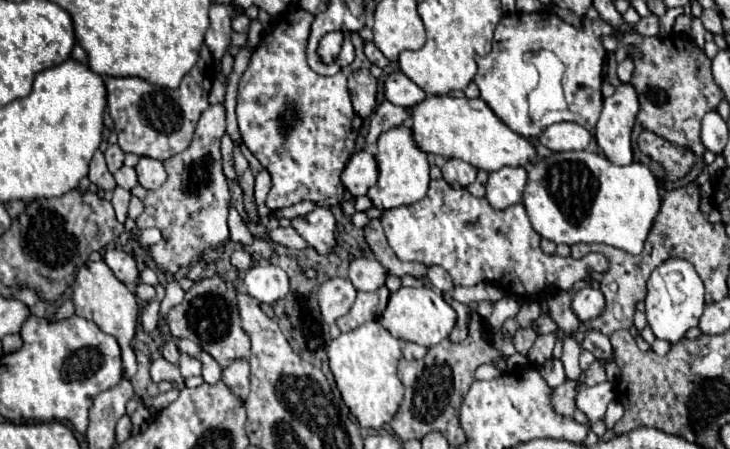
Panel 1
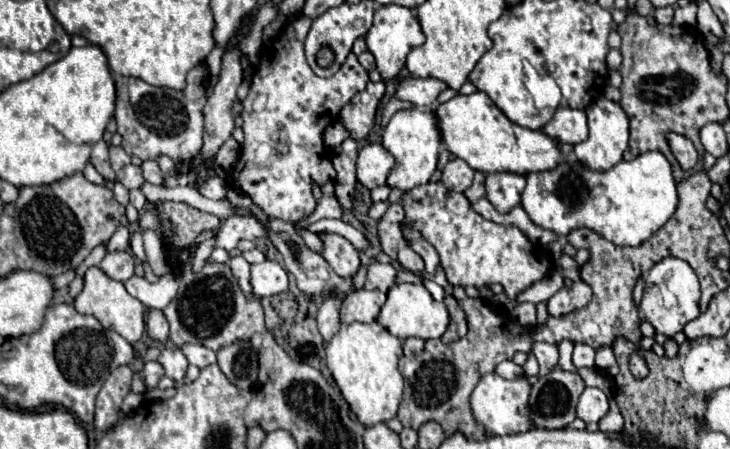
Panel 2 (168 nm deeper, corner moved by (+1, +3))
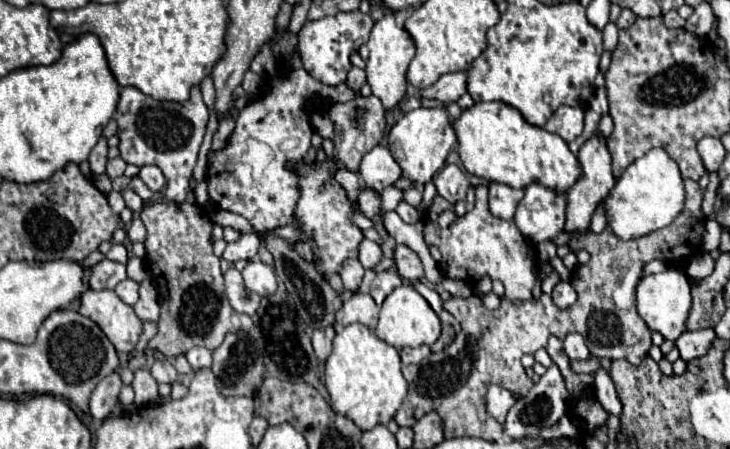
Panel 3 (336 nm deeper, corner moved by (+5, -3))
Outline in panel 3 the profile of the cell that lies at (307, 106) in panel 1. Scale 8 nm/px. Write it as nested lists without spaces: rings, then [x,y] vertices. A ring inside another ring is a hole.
[[[298,54],[284,62],[278,78],[270,78],[270,92],[250,102],[238,116],[224,152],[208,152],[208,196],[220,210],[248,218],[256,232],[294,222],[294,206],[300,196],[298,176],[286,170],[286,162],[302,162],[310,148],[312,128],[306,106],[320,100],[346,102],[356,98],[346,84],[324,86],[300,64]]]

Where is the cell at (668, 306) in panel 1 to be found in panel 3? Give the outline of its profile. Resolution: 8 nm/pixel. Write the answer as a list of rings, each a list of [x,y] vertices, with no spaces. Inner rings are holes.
[[[664,270],[660,274],[644,276],[636,288],[636,306],[642,320],[648,324],[650,330],[660,332],[666,340],[676,340],[686,330],[686,318],[692,304],[690,296],[690,282],[684,272],[680,270]]]

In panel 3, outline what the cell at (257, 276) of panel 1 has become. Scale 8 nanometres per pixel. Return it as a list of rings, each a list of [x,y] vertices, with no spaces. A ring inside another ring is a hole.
[[[248,260],[246,268],[242,270],[242,278],[246,288],[260,296],[270,296],[276,292],[274,270],[260,260]]]

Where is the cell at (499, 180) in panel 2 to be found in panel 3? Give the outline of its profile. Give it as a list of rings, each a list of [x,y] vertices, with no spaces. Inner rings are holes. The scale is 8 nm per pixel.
[[[490,182],[490,198],[488,198],[488,204],[490,204],[490,212],[496,216],[496,218],[504,218],[504,220],[510,220],[514,216],[514,210],[518,206],[518,202],[522,200],[524,196],[524,190],[516,190],[512,186],[506,186],[506,184],[498,184],[498,182]]]

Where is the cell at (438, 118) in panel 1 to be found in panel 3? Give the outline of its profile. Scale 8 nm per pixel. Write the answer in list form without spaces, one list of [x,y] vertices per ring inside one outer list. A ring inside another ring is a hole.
[[[480,102],[464,110],[454,122],[458,136],[458,154],[464,168],[484,180],[508,184],[512,188],[526,188],[532,182],[566,194],[582,176],[578,156],[570,152],[568,144],[544,128],[528,124],[522,114],[504,102]]]

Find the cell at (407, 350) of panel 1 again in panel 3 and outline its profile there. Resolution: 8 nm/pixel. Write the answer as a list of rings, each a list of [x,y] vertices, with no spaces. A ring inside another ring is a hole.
[[[418,346],[418,348],[402,348],[400,350],[400,358],[402,364],[418,364],[420,360],[424,360],[430,354],[428,346]]]

